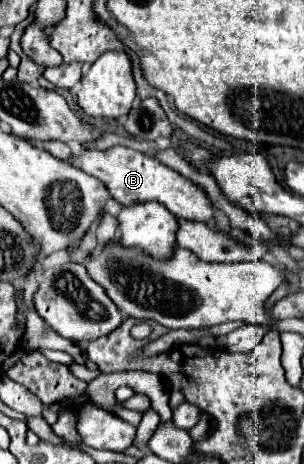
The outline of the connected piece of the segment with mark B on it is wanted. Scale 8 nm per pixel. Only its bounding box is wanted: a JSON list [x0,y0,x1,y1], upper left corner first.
[66,146,214,220]

